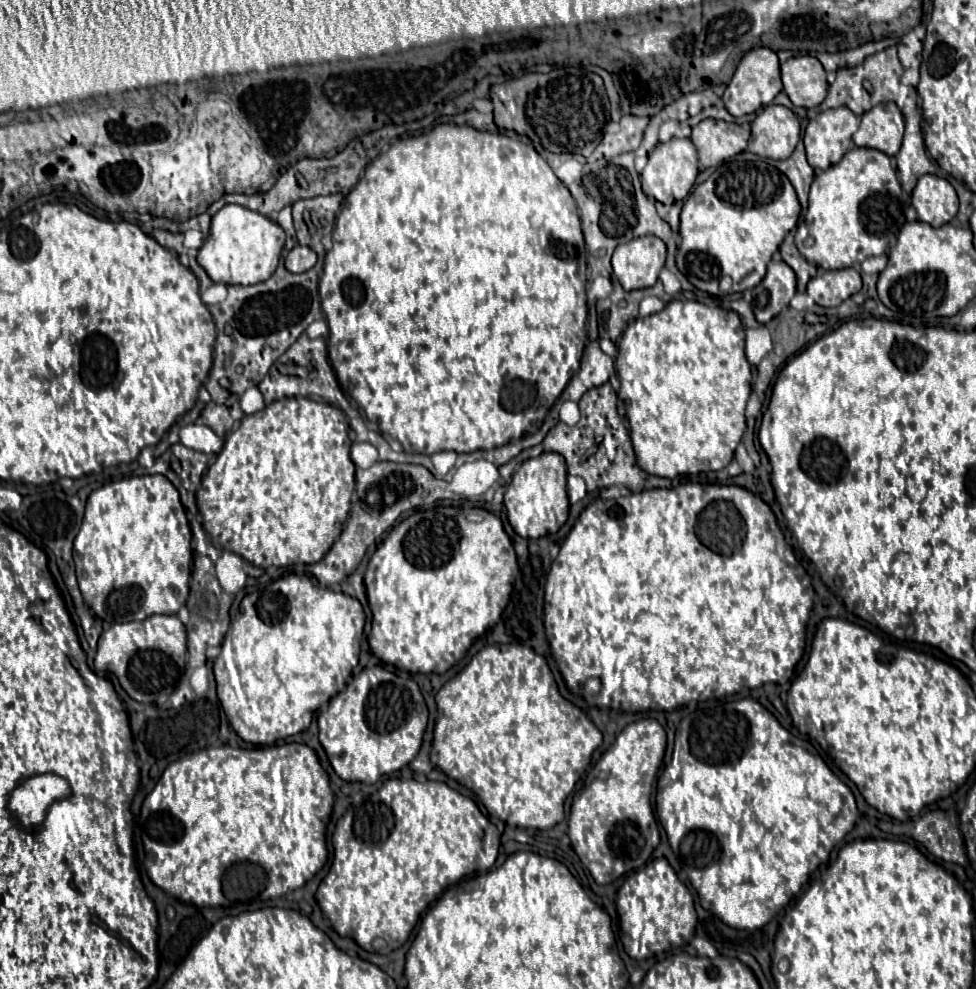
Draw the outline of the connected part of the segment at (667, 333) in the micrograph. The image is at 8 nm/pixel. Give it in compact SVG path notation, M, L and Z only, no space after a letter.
M672 299L660 313L638 317L618 341L615 369L620 377L618 397L630 421L630 439L638 465L658 477L706 473L724 469L746 429L744 407L750 397L752 367L744 355L744 325L734 311L708 307L698 301Z

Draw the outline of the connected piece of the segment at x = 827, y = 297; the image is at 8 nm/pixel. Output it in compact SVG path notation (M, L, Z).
M854 267L824 271L822 275L812 277L806 285L808 295L814 299L816 305L822 307L838 307L842 301L846 301L860 289L862 289L862 279Z

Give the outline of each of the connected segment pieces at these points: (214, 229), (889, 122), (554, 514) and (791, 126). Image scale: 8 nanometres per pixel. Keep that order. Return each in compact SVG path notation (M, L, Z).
M224 205L212 217L210 235L198 251L198 263L214 283L256 285L272 277L280 261L284 241L286 235L282 227L272 219L242 205Z
M876 105L862 115L852 141L856 147L870 147L886 155L896 155L902 145L902 133L904 121L900 111L890 109L890 105Z
M542 453L540 457L528 459L520 465L520 469L512 475L512 481L504 493L506 515L512 529L524 539L538 539L548 533L556 533L568 519L568 495L566 495L566 465L560 453Z
M768 105L752 121L752 137L748 151L770 157L788 159L800 139L800 123L796 115L784 105Z

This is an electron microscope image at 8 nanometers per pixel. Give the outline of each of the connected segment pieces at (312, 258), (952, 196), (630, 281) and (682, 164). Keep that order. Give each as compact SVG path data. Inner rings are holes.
M296 245L286 257L284 257L284 265L288 271L292 273L304 273L308 269L312 269L316 265L316 253L310 247L302 247Z
M924 175L912 191L912 205L918 213L918 219L940 227L950 223L958 213L958 197L954 187L936 175Z
M654 235L638 237L616 247L612 269L620 285L628 291L652 287L664 267L666 245Z
M670 139L666 143L658 143L650 153L648 153L648 163L642 171L642 189L648 197L654 197L656 201L664 205L672 205L674 201L680 201L690 195L690 189L696 181L698 175L698 155L696 147L692 145L690 139Z

